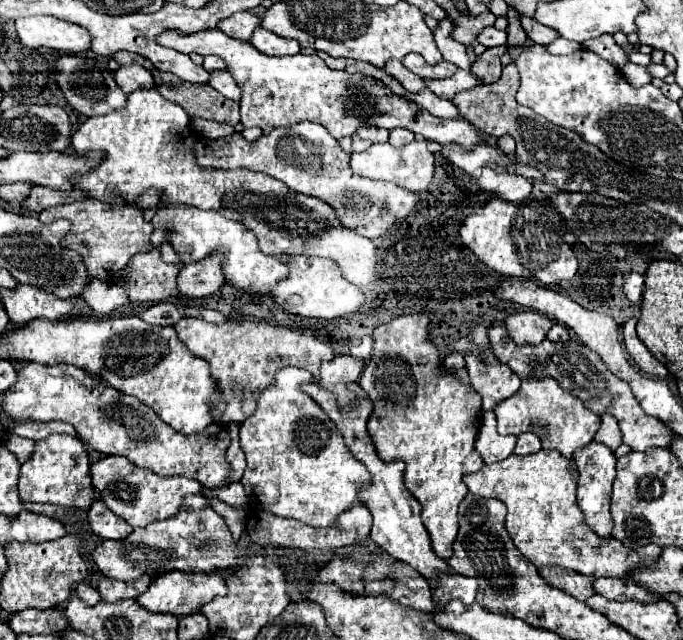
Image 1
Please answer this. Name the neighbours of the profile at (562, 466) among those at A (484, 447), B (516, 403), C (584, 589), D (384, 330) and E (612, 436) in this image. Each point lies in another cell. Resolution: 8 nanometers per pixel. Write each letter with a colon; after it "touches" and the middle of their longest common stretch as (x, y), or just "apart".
A: touches (499, 460)
B: touches (558, 453)
C: touches (569, 569)
D: touches (470, 473)
E: apart

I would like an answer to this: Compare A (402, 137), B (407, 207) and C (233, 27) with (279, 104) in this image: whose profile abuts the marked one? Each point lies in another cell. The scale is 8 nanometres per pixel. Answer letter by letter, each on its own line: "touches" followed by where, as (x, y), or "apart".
A: touches (406, 129)
B: touches (301, 122)
C: touches (232, 36)

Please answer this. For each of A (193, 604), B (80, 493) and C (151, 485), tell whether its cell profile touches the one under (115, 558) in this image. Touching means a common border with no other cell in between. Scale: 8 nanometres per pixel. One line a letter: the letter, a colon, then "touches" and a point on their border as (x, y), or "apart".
A: touches (188, 573)
B: apart
C: touches (168, 516)

